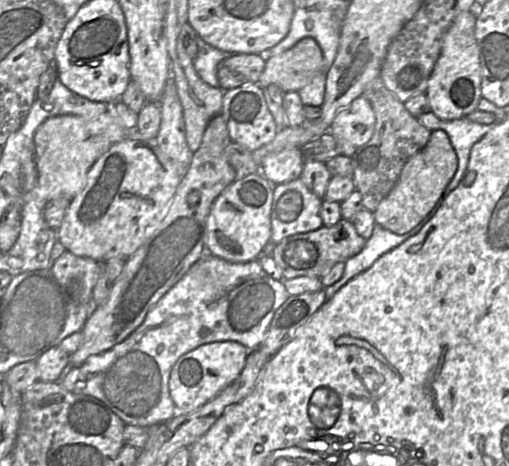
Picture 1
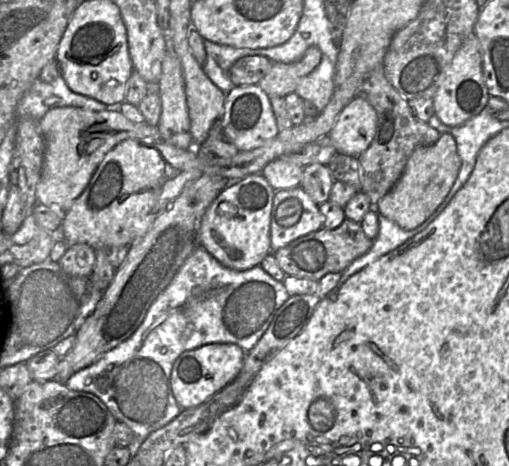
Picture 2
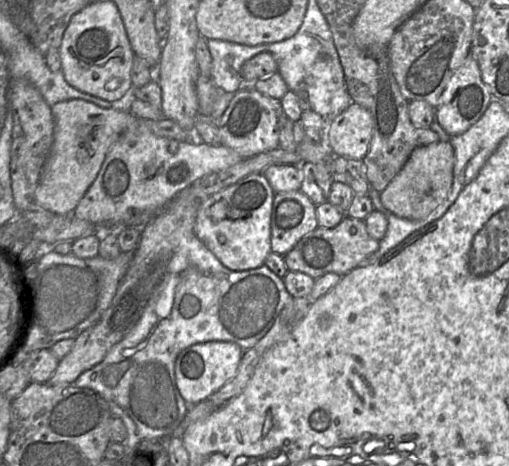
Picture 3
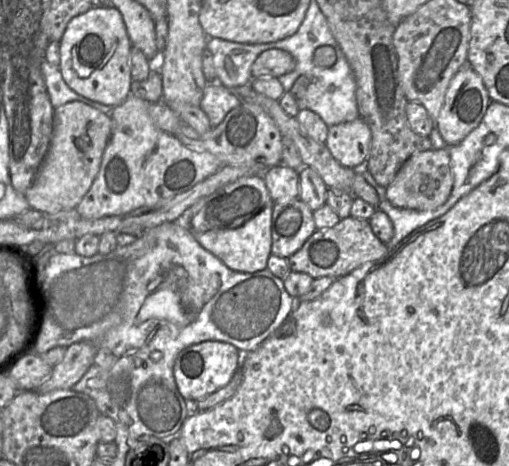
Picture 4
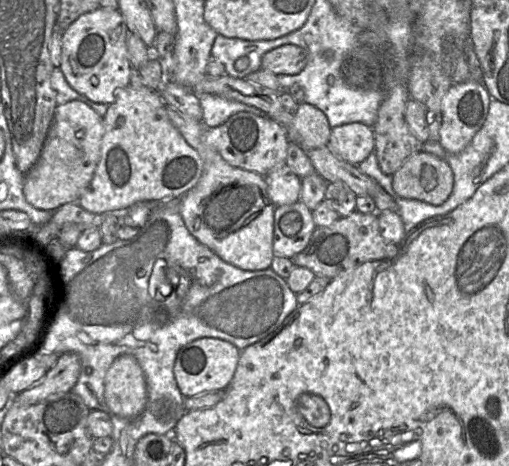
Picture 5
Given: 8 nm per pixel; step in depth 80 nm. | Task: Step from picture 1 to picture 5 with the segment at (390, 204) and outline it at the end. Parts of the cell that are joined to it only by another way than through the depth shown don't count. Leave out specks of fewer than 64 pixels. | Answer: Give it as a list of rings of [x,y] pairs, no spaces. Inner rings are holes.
[[[423,151],[408,157],[392,175],[392,188],[399,197],[433,206],[442,205],[448,199],[453,184],[448,163]]]

